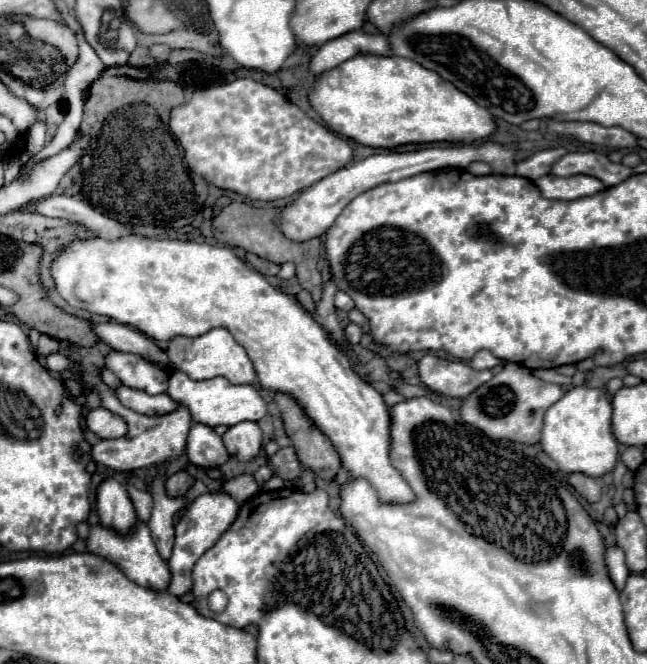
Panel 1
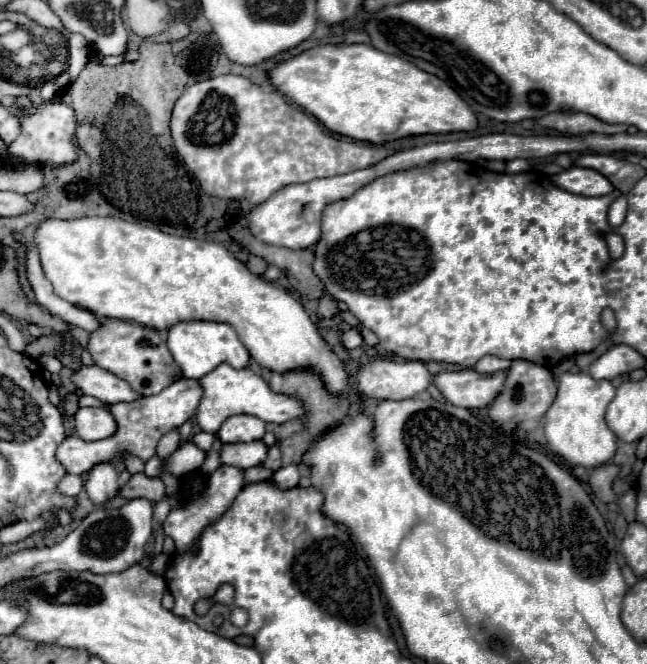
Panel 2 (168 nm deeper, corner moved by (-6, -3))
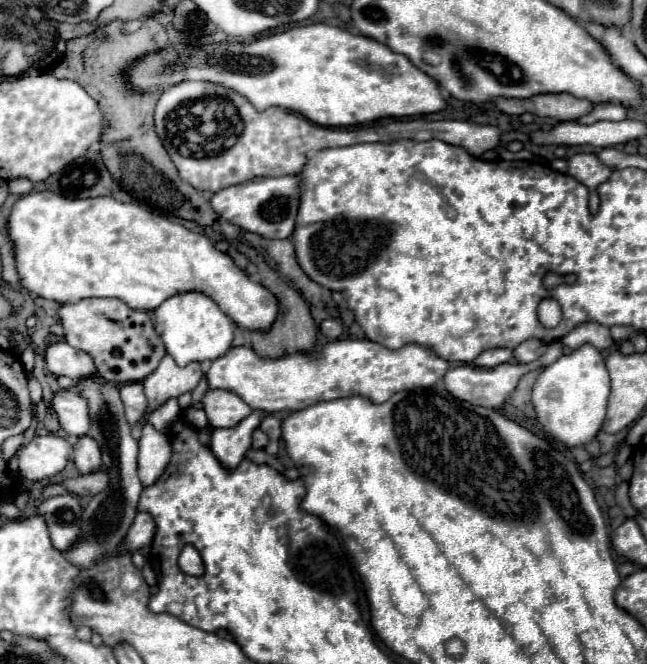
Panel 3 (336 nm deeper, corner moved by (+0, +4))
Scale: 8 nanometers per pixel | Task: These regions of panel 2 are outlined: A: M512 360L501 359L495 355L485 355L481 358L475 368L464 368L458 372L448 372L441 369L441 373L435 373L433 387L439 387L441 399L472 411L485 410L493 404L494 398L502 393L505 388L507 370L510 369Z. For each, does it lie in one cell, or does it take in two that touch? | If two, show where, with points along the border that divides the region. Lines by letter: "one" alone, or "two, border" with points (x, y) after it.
A: two, border (473, 368), (479, 373), (491, 373), (501, 370), (505, 372)

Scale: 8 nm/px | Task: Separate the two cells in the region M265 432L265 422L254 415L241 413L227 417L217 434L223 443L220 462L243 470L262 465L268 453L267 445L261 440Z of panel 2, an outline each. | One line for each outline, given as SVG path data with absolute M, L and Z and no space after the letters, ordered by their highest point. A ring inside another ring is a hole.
M233 415L227 417L219 428L218 438L223 444L249 443L263 439L266 424L254 415Z
M262 440L223 444L220 450L222 464L234 465L243 470L254 465L262 465L268 453L268 447Z

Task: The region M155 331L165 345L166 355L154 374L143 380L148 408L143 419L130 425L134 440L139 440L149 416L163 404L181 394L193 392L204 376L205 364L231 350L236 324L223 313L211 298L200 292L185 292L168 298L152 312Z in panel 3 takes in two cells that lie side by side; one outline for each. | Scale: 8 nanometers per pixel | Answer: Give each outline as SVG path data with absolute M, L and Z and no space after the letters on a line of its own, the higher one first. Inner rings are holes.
M185 292L168 298L152 312L155 331L178 366L191 362L208 364L231 350L236 324L223 313L211 298L200 292Z
M166 354L154 374L143 380L148 408L143 419L130 425L134 440L139 440L144 424L148 424L149 416L163 404L177 399L181 394L193 392L204 376L205 364L191 362L185 367L178 366L175 360Z

